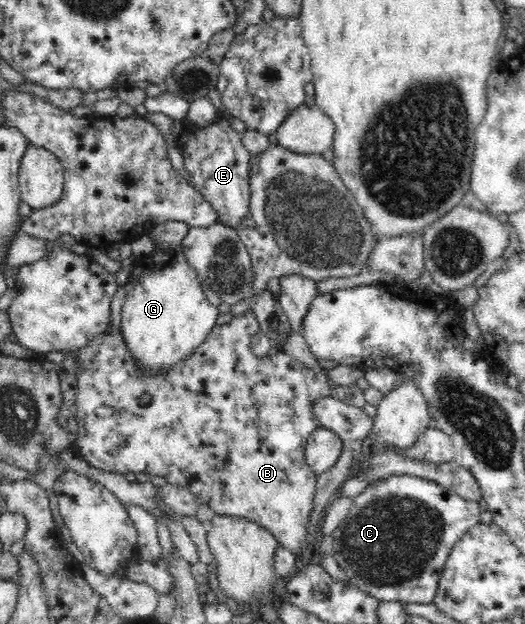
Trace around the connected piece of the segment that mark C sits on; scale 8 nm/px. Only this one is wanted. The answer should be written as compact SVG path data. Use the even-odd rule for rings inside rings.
M393 474L374 480L367 490L354 497L347 517L333 533L333 556L351 585L381 602L431 604L437 595L439 578L450 551L468 529L480 522L479 515L478 501L465 499L427 478Z

